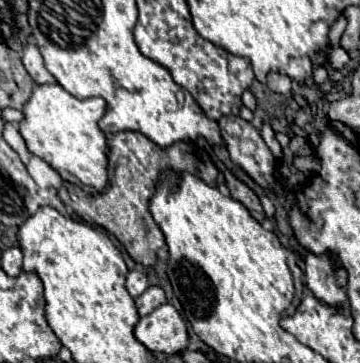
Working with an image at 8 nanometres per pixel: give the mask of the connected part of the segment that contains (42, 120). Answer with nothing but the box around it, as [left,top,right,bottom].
[18,84,108,195]

